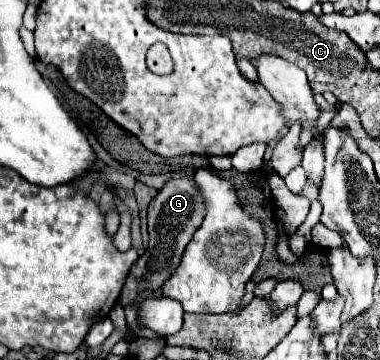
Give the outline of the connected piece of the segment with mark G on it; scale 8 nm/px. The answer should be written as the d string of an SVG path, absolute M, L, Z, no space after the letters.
M172 178L164 184L164 188L156 194L156 198L150 202L148 208L148 232L150 232L150 246L144 252L144 256L140 256L136 260L136 264L132 264L126 282L122 286L122 294L120 294L120 304L128 306L130 302L134 302L144 290L158 290L172 274L172 270L178 266L184 248L188 246L188 242L192 240L194 232L198 230L198 226L202 224L206 216L206 206L204 206L204 198L200 194L200 188L196 186L194 178Z

